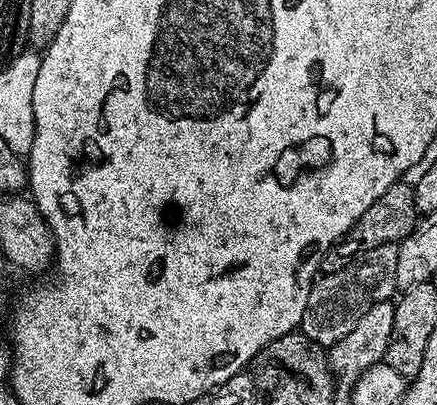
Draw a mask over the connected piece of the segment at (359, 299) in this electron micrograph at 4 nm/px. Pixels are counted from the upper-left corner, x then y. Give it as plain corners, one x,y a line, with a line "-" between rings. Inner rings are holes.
392,242
379,248
371,248
358,254
343,268
330,274
321,274
314,282
307,296
307,308
303,308
303,320
300,333
326,348
334,346
347,332
355,328
363,314
374,302
390,300
398,293
395,268
399,261
399,252

